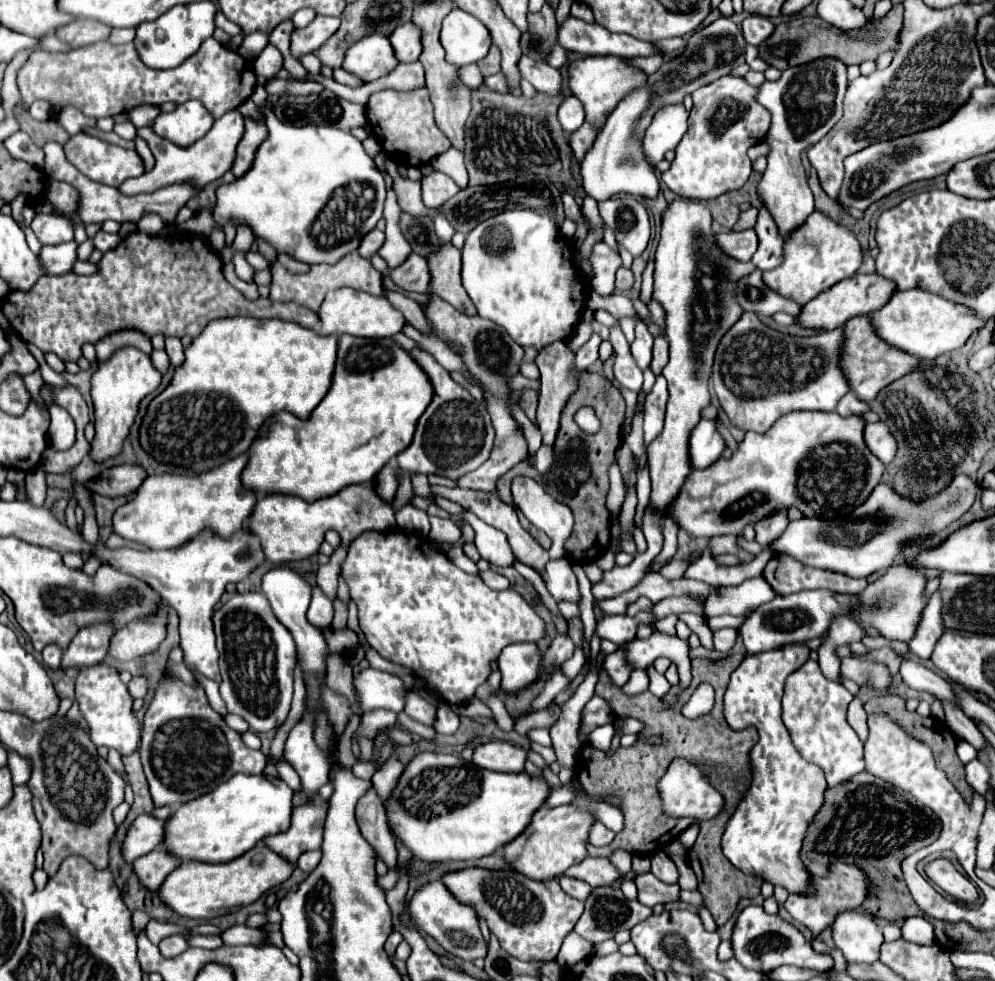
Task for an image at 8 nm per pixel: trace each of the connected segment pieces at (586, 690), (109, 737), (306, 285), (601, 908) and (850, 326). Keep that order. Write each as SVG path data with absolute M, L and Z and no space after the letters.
M589 670L587 678L579 684L577 692L563 704L563 714L557 720L557 724L551 728L553 750L557 754L557 762L563 768L575 766L575 760L579 756L579 750L581 750L581 744L577 742L579 714L581 714L585 702L593 696L595 684L597 684L597 672Z
M103 662L91 668L81 668L77 678L77 692L75 698L81 708L81 716L87 720L91 728L93 742L97 746L115 748L121 756L129 756L139 748L141 740L141 724L133 712L133 698L127 686L119 680L119 672Z
M357 252L347 254L345 258L341 258L341 262L333 264L333 266L325 266L325 264L311 266L311 270L307 274L291 274L279 262L275 262L271 266L271 274L273 274L273 284L271 284L269 300L273 300L273 302L295 302L295 304L305 306L305 308L309 308L313 312L317 312L317 306L321 306L325 294L329 290L335 290L335 288L349 286L353 290L361 290L361 292L367 292L367 294L373 294L373 296L383 294L381 272L377 272L371 266L371 262L367 258L363 258L363 256L359 256Z
M595 888L585 900L585 912L579 918L575 932L581 938L591 940L593 944L613 938L617 930L625 930L627 926L627 920L631 916L631 906L627 904L639 902L627 900L619 890Z
M857 316L857 318L851 318L849 322L845 322L843 340L845 342L841 344L841 358L839 358L841 370L847 378L853 394L863 402L871 402L879 394L881 388L885 388L889 382L895 382L897 378L905 376L919 362L919 358L913 358L911 354L903 354L901 350L893 350L891 346L885 346L885 342L881 342L875 336L869 316Z

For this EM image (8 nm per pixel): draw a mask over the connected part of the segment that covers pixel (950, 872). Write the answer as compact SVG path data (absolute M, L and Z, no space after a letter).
M939 860L925 866L925 872L933 884L937 884L941 890L951 894L957 900L963 902L975 902L975 884L969 882L963 874L955 870L955 866L939 864Z

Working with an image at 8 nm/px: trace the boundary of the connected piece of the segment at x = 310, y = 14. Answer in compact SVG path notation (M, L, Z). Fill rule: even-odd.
M303 8L303 10L299 10L299 12L291 18L291 22L293 22L295 30L297 30L297 28L305 28L313 18L315 18L315 10L311 10L311 8Z

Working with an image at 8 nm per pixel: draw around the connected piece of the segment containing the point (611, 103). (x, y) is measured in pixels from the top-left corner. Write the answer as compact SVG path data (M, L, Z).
M585 56L579 60L573 60L567 64L569 72L569 90L573 96L581 100L585 106L585 122L589 122L597 132L605 126L607 118L615 110L615 106L633 90L639 90L647 84L647 74L643 70L637 70L637 66L631 66L621 56Z

